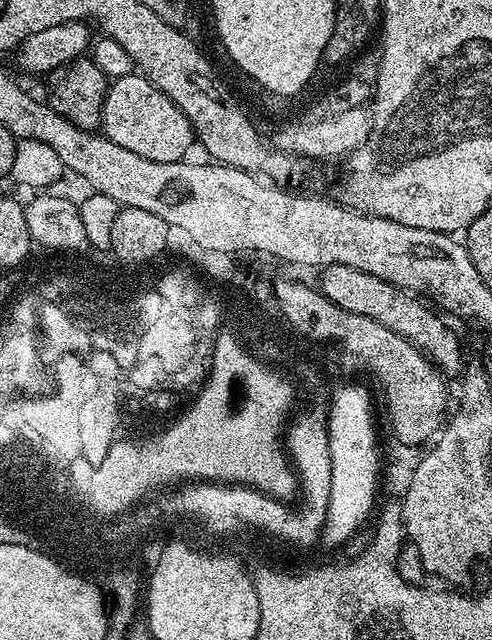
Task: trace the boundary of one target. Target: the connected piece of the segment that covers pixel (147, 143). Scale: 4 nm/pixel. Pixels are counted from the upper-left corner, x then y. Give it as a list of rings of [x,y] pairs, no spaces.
[[[141,72],[113,79],[109,83],[100,130],[112,140],[112,144],[120,144],[120,148],[128,148],[128,152],[136,152],[136,156],[148,156],[148,160],[157,162],[183,161],[189,155],[186,153],[190,145],[196,142],[188,116]]]

